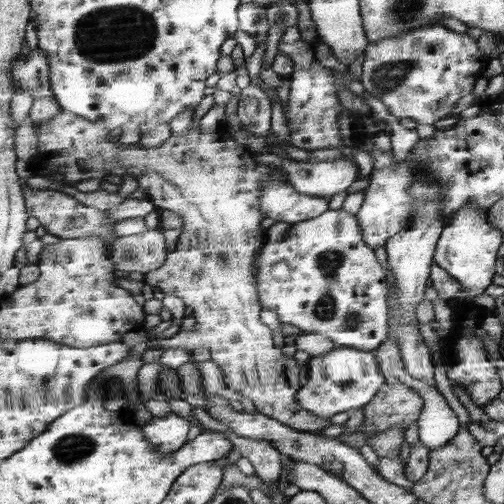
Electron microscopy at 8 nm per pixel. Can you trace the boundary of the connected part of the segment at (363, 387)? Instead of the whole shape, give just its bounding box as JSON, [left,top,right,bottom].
[295,346,384,419]

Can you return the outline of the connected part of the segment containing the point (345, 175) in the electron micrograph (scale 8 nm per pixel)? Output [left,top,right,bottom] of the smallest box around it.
[256,152,358,197]

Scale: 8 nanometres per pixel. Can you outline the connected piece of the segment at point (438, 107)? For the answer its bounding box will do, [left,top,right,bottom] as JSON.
[361,24,491,125]

